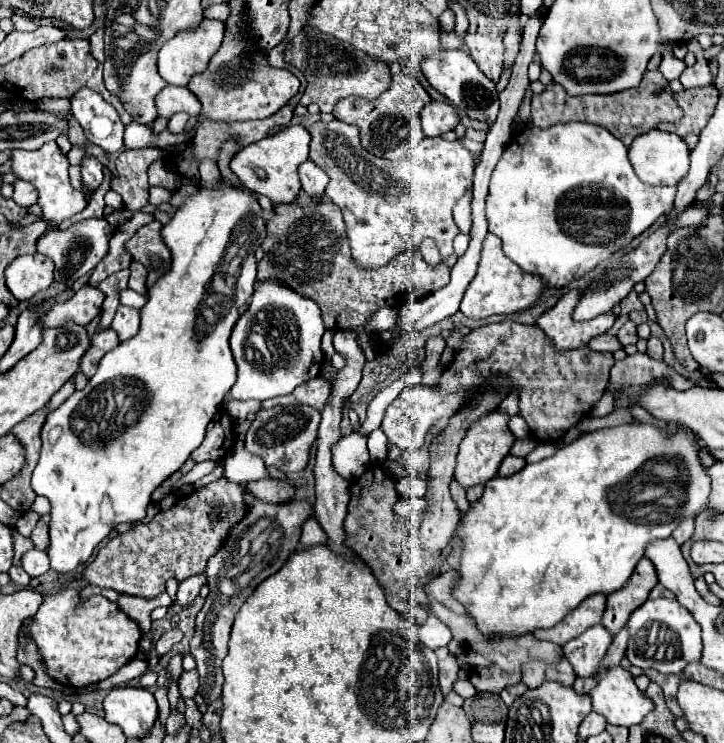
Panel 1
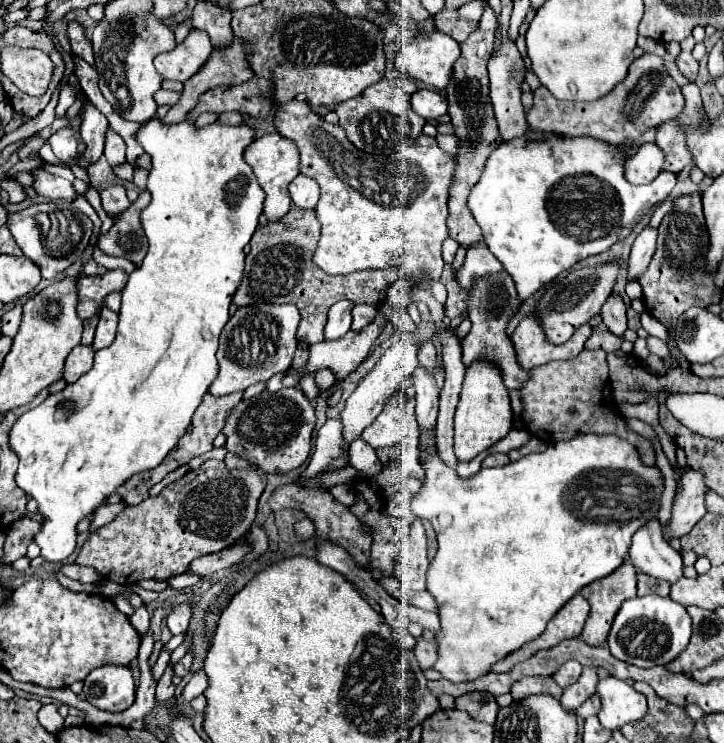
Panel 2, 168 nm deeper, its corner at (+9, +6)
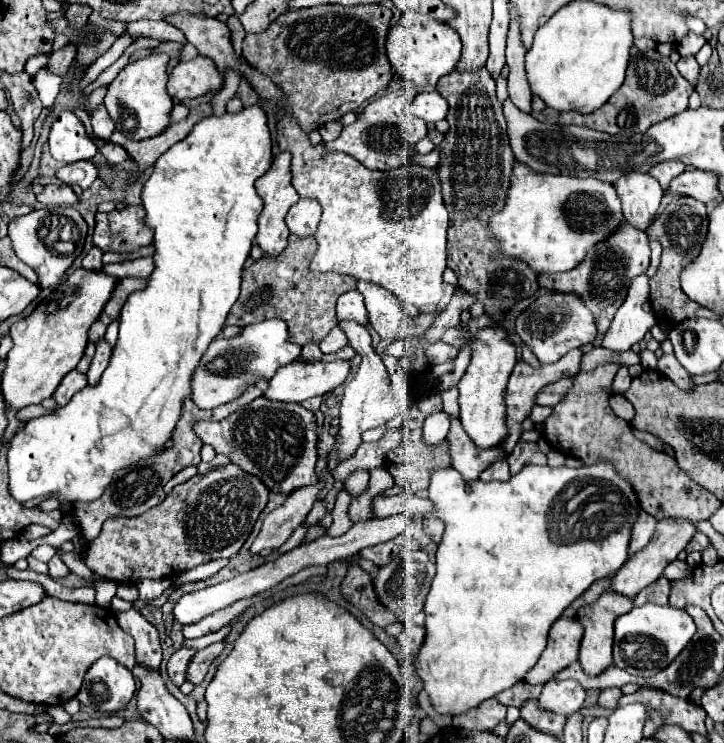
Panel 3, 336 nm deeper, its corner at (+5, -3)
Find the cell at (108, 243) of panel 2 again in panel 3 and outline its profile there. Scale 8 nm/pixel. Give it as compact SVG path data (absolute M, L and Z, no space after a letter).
M128 205L112 213L96 213L96 229L92 241L102 251L116 255L132 255L152 243L152 233L142 223L144 207Z

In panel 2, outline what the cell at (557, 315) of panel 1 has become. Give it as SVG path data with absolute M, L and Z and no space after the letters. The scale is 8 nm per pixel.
M526 316L514 334L510 336L514 350L516 350L516 362L522 370L530 372L536 366L542 366L552 360L572 360L584 350L584 342L588 340L592 328L584 324L584 328L578 328L572 336L572 340L566 340L560 346L548 344L544 340L544 332L540 328L540 322L536 316Z

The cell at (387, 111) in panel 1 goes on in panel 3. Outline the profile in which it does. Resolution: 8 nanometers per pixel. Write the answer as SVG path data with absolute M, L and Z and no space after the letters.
M414 89L390 91L378 99L372 99L356 117L356 121L342 129L336 141L328 143L330 151L344 151L358 159L368 169L388 171L400 167L416 155L416 143L426 137L426 123L410 113L410 103L416 97Z

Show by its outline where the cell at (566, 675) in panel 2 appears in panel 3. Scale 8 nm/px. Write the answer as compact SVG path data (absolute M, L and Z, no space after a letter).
M552 679L544 685L542 695L538 697L540 707L554 711L554 713L562 713L562 715L570 715L574 711L578 711L582 707L586 699L586 691L578 681L566 679Z

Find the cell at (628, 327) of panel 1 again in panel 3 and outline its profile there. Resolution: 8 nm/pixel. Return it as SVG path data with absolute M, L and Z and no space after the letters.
M624 225L618 229L618 233L614 233L612 237L608 237L606 241L602 241L594 249L590 249L588 257L576 269L566 271L566 273L544 273L538 277L538 283L542 287L554 289L554 291L562 291L562 293L574 291L574 293L582 295L588 309L592 309L592 313L596 317L598 331L606 333L608 325L612 323L612 317L616 315L616 309L624 301L626 283L630 283L634 277L642 275L648 269L648 263L650 263L648 235L630 225Z

